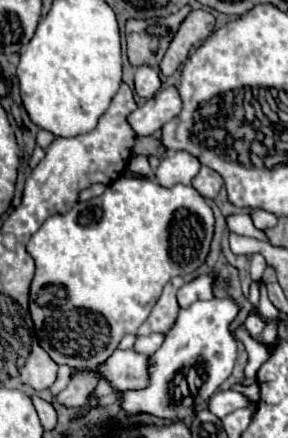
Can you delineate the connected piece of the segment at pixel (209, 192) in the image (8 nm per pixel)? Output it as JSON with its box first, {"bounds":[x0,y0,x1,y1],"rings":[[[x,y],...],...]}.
{"bounds":[192,166,222,198],"rings":[[[202,166],[198,176],[192,180],[192,186],[204,196],[204,198],[216,198],[218,192],[220,192],[220,184],[222,184],[222,178],[220,174],[216,174],[214,170]]]}

